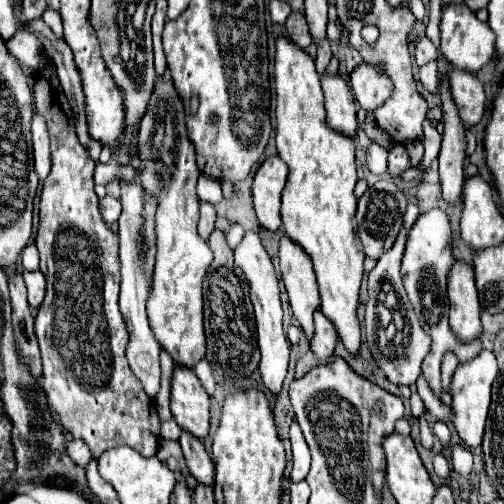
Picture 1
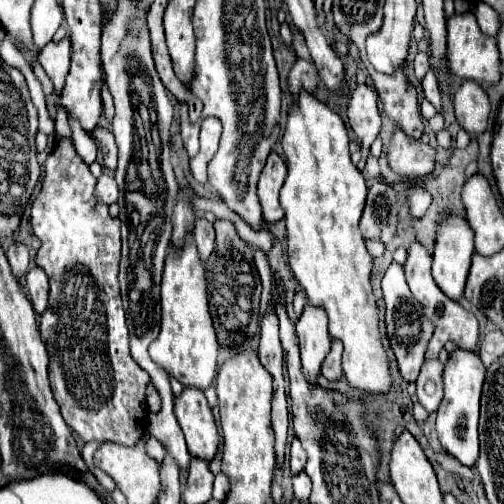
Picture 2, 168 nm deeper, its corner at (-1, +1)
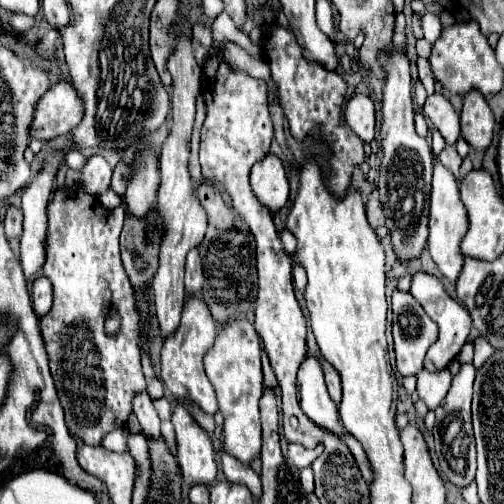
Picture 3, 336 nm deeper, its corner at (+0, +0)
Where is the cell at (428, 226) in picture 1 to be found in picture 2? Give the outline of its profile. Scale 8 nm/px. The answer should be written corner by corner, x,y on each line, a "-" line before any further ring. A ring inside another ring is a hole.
413,241
411,247
409,247
409,253
407,253
407,261
405,261
405,275
407,275
407,283
411,287
411,293
413,297
423,305
423,311
425,315
429,317
429,321
435,325
435,331
433,331
433,337
427,345
427,353
425,353
425,359
437,359
439,351
443,349
443,345
447,341
455,341
461,349
467,349
467,351
473,351
477,345
479,345
479,321
473,313
465,311
459,303
453,303
439,287
437,283
433,281
431,277
431,263
433,263
433,255
427,251
427,247
419,241

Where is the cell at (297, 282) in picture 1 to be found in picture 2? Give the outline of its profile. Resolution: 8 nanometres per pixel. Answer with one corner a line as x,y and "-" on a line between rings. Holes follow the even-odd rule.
307,303
295,329
301,349
303,371
307,379
315,383
321,371
321,363
331,347
331,337
327,333
327,313
323,311
323,307

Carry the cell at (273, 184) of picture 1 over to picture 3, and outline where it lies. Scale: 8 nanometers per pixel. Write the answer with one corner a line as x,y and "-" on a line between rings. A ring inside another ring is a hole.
266,154
260,162
254,164
250,174
250,184
258,200
268,206
272,212
284,208
290,194
290,184
286,178
286,170
274,154

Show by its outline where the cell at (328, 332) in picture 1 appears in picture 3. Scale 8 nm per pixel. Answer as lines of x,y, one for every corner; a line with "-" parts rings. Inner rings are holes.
322,362
322,370
324,370
324,382
328,388
330,398
338,404
340,396
342,396
342,386
340,386
340,376
336,370
332,370
332,366
328,362

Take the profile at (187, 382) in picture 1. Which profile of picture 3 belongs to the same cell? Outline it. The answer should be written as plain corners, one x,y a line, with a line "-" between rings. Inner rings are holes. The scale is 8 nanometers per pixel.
178,404
172,412
172,426
176,436
176,458
188,486
210,484
216,478
214,448
208,432
204,432
188,410

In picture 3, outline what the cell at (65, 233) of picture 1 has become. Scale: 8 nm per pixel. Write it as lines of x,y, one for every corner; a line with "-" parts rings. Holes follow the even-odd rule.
56,190
52,202
48,204
48,248
42,272
54,286
54,304
52,310
40,318
40,334
44,336
50,374
64,408
66,426
72,436
90,446
100,446
108,432
128,420
132,414
134,392
146,388
140,366
140,320
134,306
132,286
120,260
120,232
124,218
122,206
106,210
94,196
80,190
-
108,312
118,312
122,318
122,328
116,336
106,336
104,332
104,318

